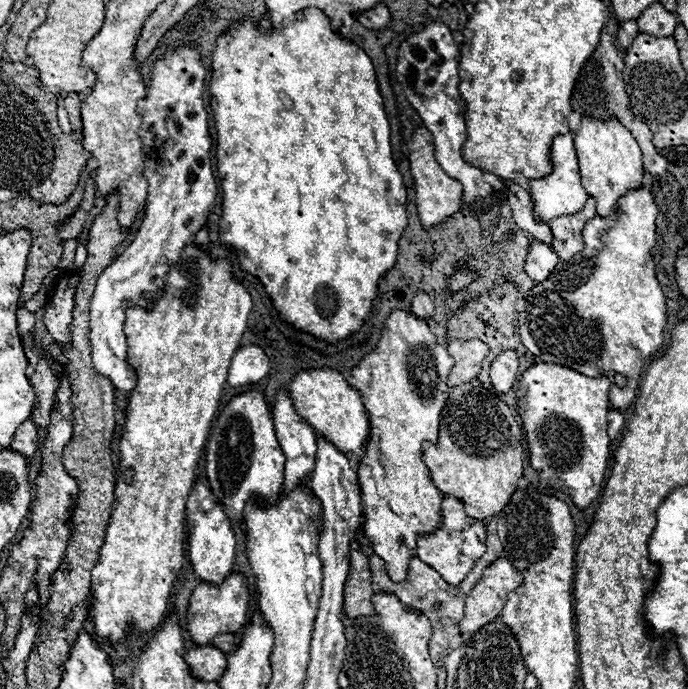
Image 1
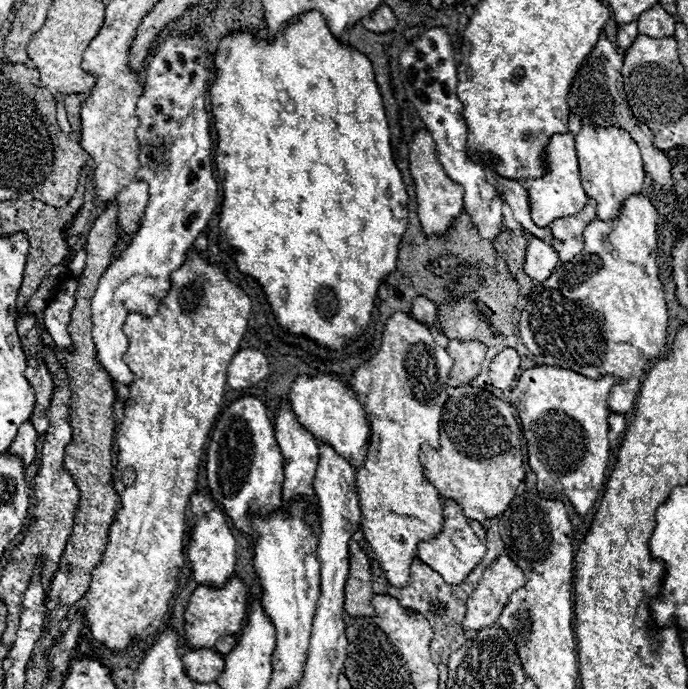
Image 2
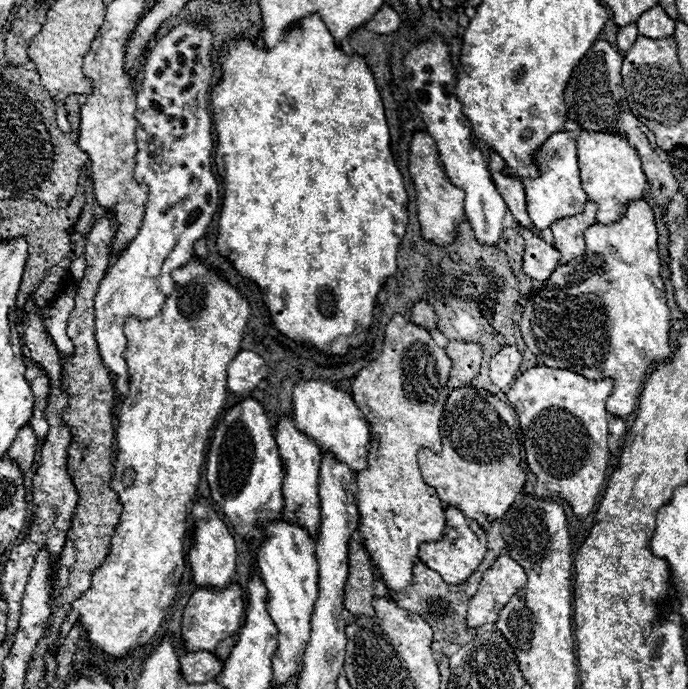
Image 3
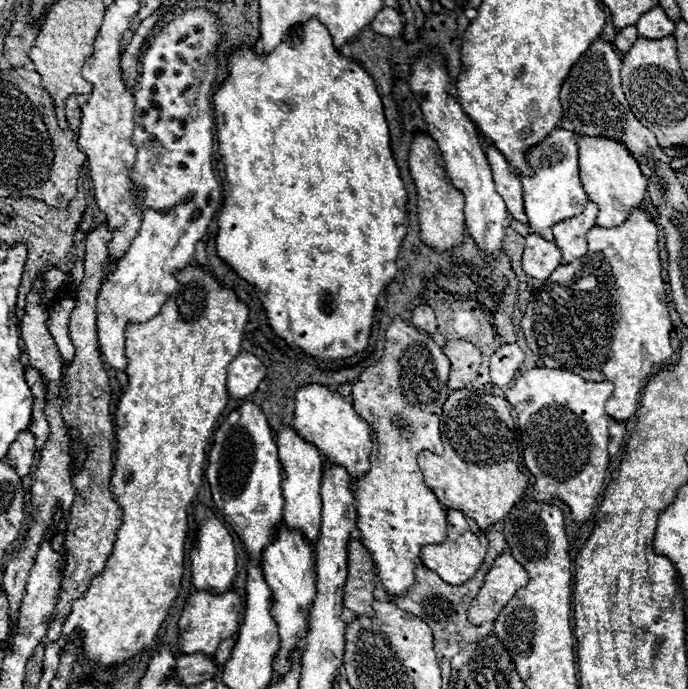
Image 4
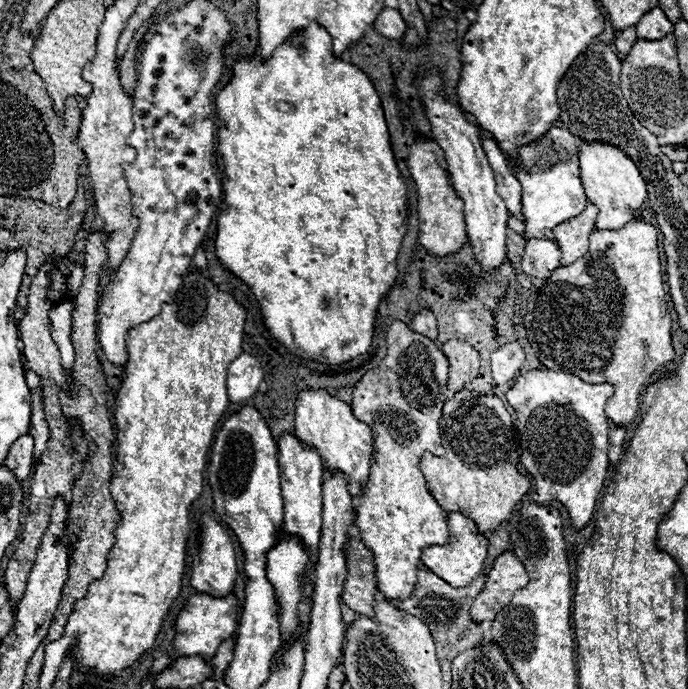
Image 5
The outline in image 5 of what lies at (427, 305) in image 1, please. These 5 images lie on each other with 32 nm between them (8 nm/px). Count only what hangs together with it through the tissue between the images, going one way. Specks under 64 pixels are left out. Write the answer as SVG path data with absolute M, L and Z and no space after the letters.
M420 308L412 318L412 330L424 332L430 340L436 340L438 328L436 328L436 316L428 308Z

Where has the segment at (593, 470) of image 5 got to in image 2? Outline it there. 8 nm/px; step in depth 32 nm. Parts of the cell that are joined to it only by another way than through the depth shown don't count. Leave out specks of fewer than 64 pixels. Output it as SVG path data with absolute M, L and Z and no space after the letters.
M536 364L524 370L512 390L512 402L520 416L528 446L528 464L538 476L536 490L564 494L578 514L586 514L596 502L610 458L608 446L608 394L616 378L586 378L574 370Z

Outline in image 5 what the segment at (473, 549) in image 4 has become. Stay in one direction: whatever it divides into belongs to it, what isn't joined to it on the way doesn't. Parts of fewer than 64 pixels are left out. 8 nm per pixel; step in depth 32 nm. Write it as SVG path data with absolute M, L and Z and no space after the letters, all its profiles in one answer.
M450 512L448 514L448 532L450 538L442 546L428 546L422 550L422 564L430 568L436 576L440 576L444 582L452 584L454 588L460 588L464 584L470 584L482 570L484 560L486 560L486 550L488 550L488 540L484 534L478 530L476 522L462 516L460 512Z

